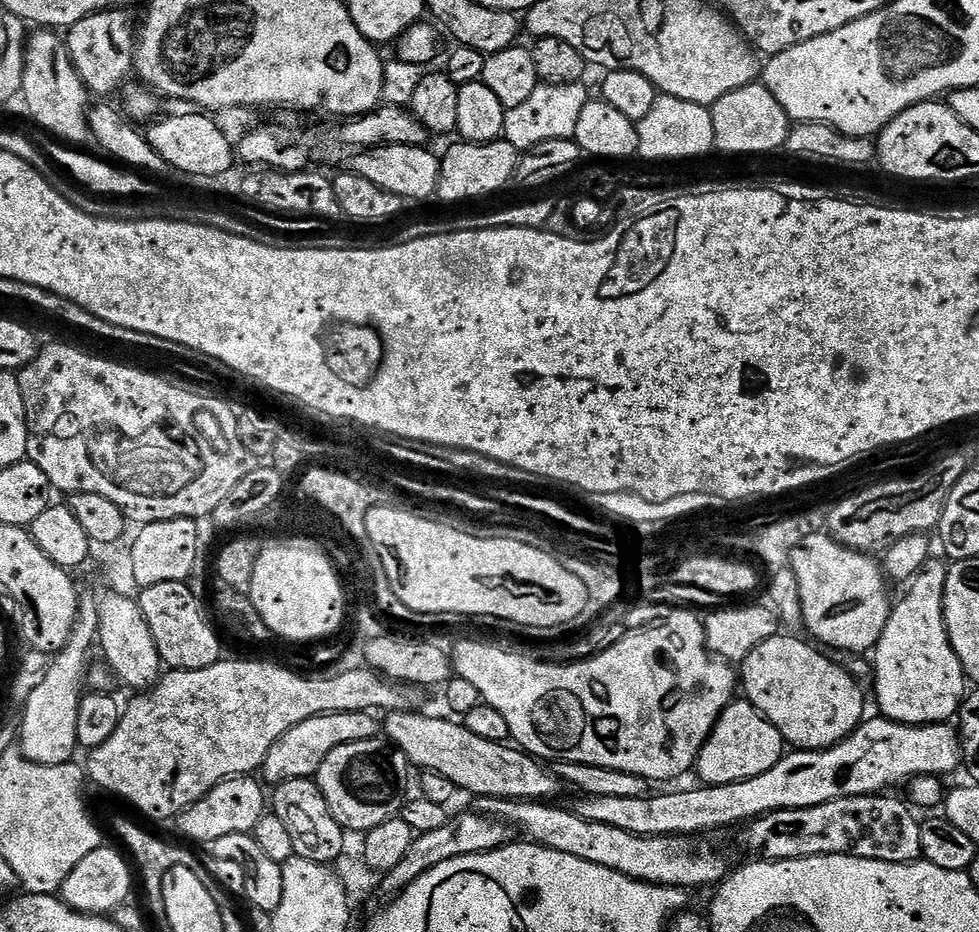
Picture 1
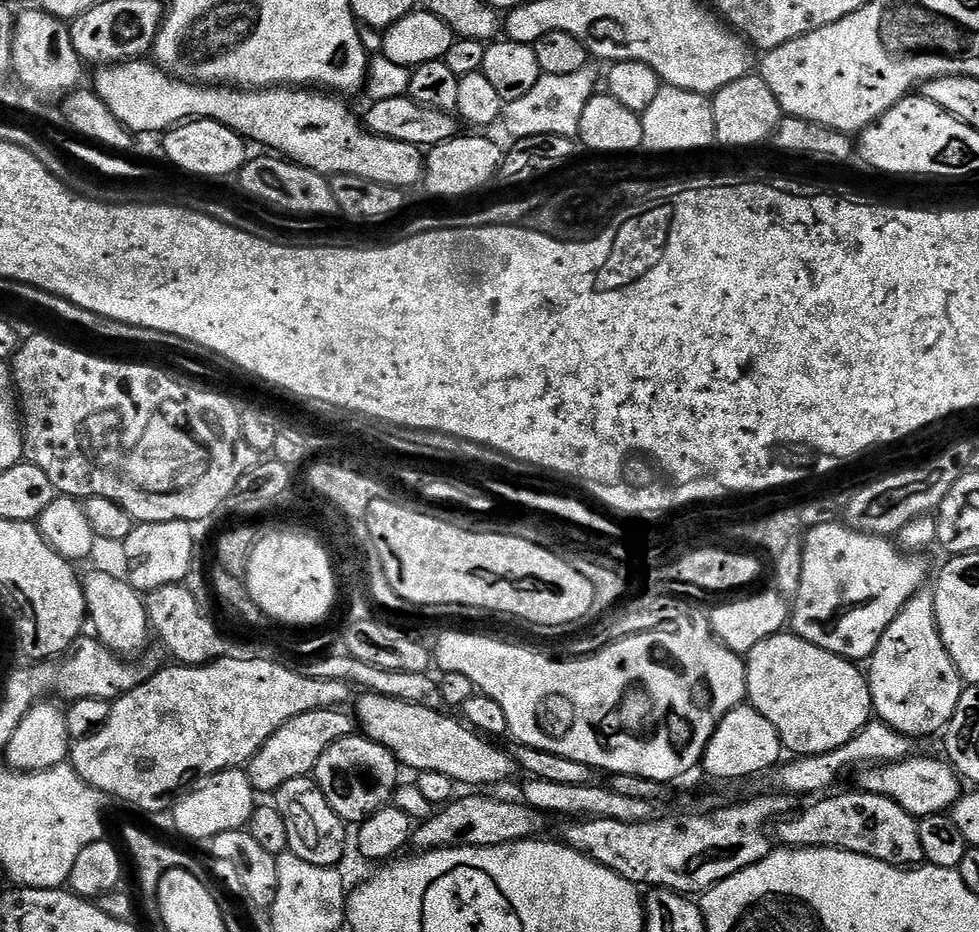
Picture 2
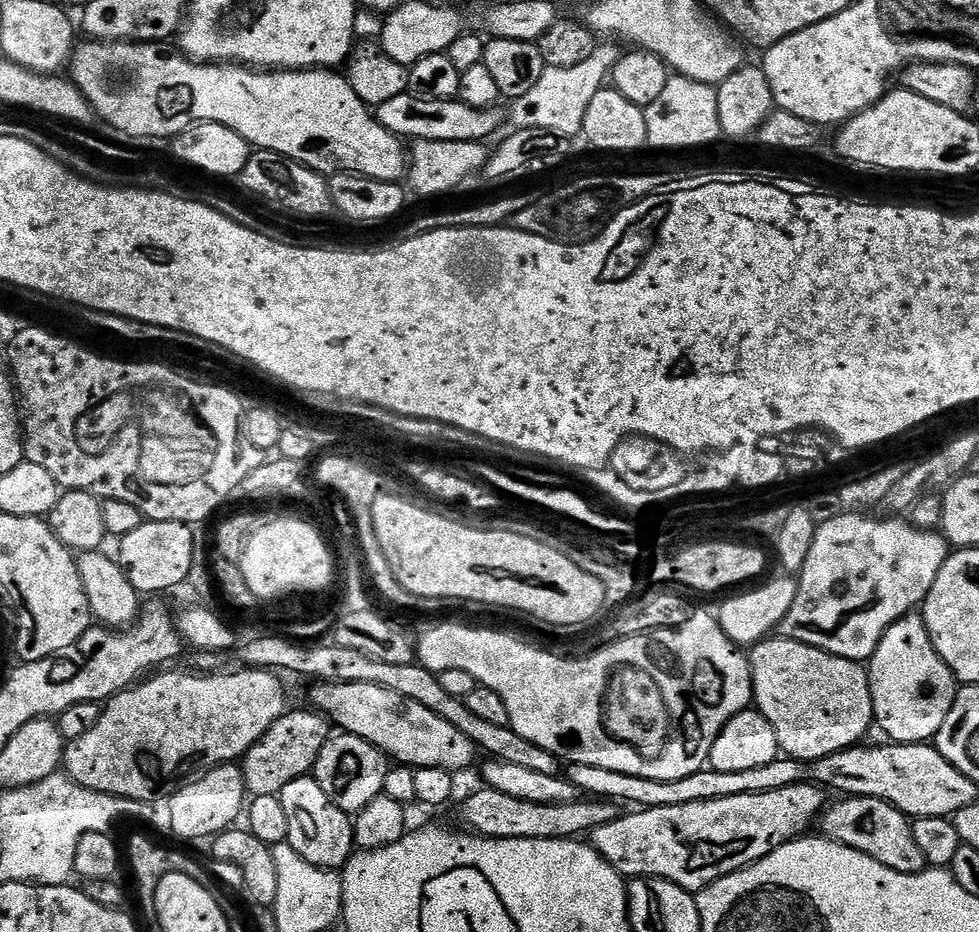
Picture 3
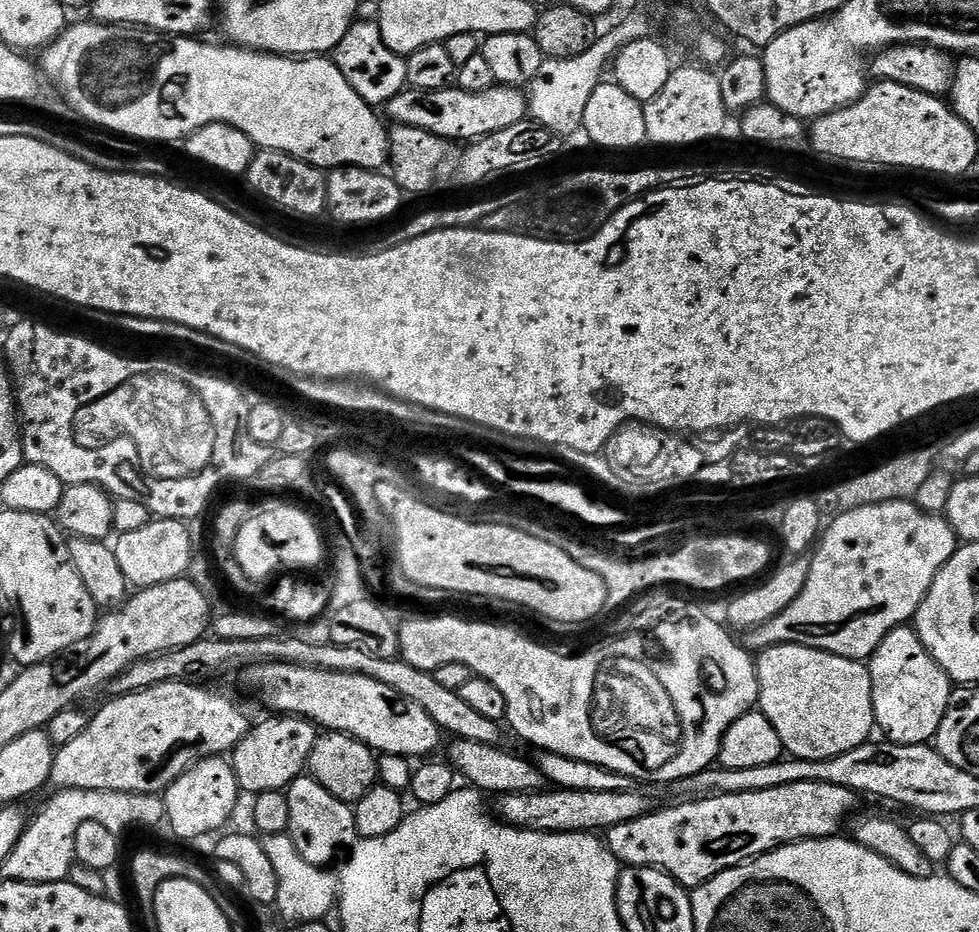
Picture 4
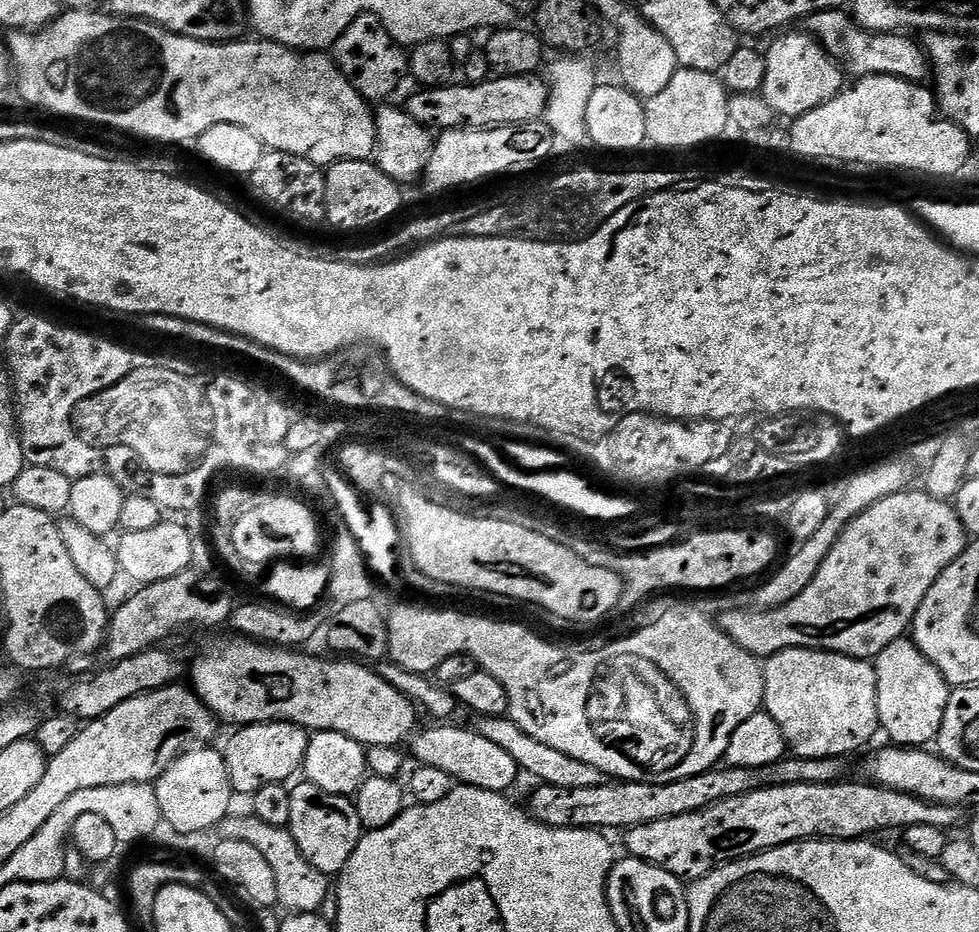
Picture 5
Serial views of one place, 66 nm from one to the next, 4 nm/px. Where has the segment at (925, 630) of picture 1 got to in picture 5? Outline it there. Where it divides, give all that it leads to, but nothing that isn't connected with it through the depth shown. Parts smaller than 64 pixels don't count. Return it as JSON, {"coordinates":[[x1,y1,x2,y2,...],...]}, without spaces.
{"coordinates":[[910,638,890,642,882,654,874,657,878,678,878,718,883,735,888,735,893,745,919,748,937,739,946,714,950,686,942,674,918,650]]}

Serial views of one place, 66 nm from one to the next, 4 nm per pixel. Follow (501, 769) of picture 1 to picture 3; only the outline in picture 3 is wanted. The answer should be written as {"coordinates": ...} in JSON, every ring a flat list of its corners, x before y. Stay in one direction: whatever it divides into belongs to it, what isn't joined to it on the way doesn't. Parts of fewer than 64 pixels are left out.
{"coordinates":[[316,682,311,687,311,707,335,727,337,724,341,733,370,742,395,763,397,760,400,764,409,764,409,769,438,766,456,774,459,768,470,767,478,757,476,744,470,742,466,734,450,726,446,718,438,718,434,710,426,710,426,706,418,706,418,702,402,698,402,694,394,694,394,690,386,690,386,686,374,686,366,682]]}

